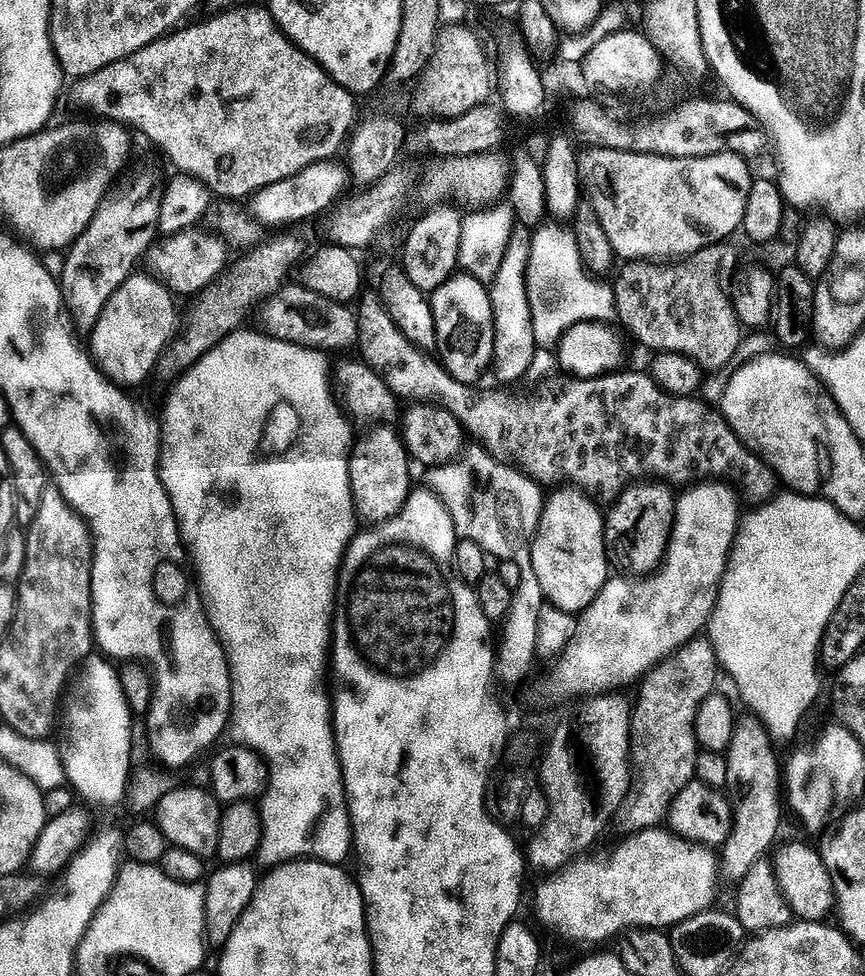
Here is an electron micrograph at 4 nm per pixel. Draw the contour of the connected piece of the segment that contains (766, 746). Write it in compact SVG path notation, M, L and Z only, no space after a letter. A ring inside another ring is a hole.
M754 714L741 715L737 719L734 738L726 751L728 762L727 791L730 793L731 803L734 805L732 814L732 833L730 838L722 845L722 864L735 878L743 878L754 862L765 859L773 851L772 843L780 832L780 788L782 792L782 764L776 757L777 745L769 738L764 724Z

